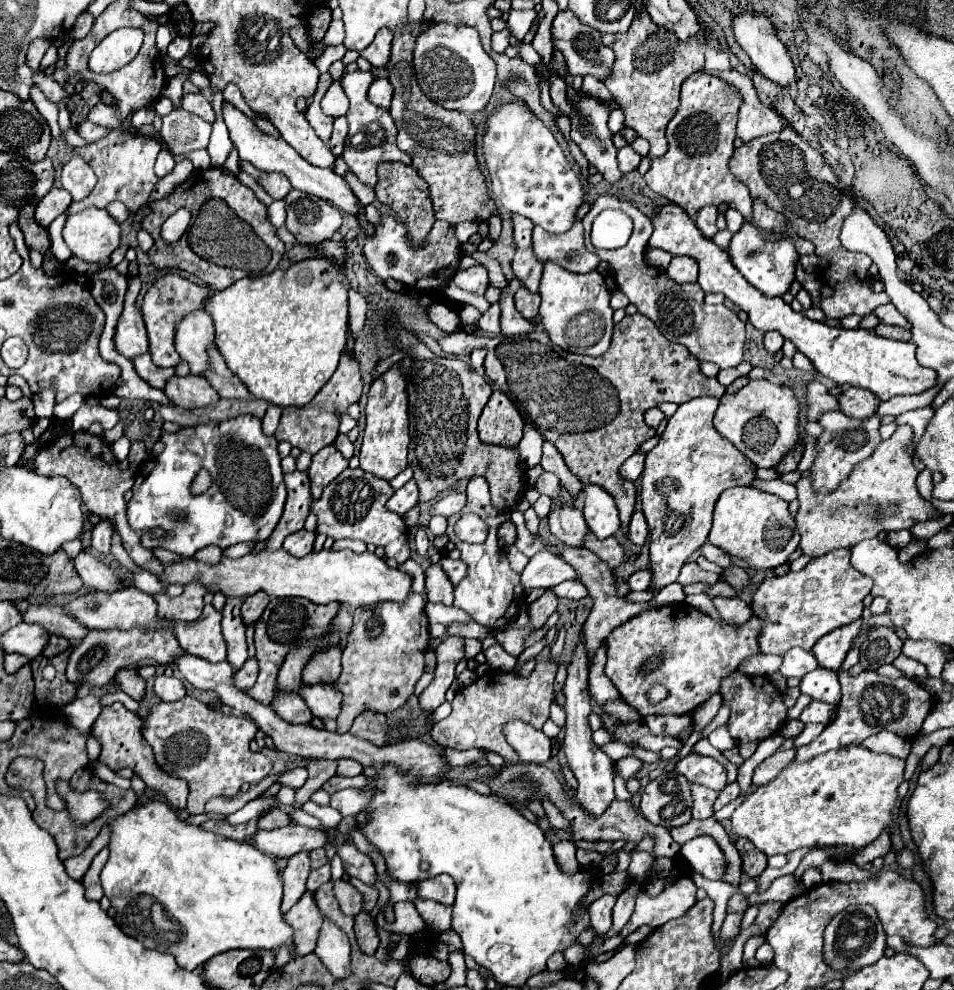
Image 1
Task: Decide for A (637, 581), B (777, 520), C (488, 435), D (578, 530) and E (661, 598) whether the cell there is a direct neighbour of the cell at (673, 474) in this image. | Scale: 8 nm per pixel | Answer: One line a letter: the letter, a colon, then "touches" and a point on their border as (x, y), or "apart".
A: touches (650, 578)
B: touches (715, 504)
C: apart
D: apart
E: touches (667, 584)

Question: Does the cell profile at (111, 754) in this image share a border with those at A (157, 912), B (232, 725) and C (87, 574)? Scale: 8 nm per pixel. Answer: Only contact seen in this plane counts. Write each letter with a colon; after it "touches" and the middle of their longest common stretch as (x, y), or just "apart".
A: touches (169, 804)
B: touches (161, 768)
C: apart

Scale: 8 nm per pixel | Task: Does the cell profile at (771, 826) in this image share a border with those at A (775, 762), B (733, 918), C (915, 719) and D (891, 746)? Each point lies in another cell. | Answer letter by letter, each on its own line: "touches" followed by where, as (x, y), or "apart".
A: touches (777, 774)
B: apart
C: touches (827, 751)
D: touches (882, 753)

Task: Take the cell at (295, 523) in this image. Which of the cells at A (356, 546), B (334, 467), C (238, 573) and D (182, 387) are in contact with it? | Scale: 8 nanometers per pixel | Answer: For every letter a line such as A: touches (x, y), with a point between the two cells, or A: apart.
A: apart
B: touches (309, 485)
C: touches (272, 550)
D: apart

